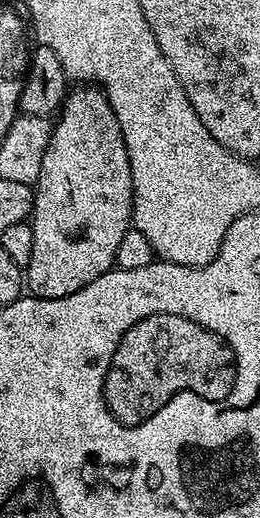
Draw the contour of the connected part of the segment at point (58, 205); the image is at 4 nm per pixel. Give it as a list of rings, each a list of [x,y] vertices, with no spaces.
[[[98,85],[76,86],[79,87],[68,93],[61,107],[59,122],[57,118],[54,123],[45,160],[41,160],[41,176],[33,187],[35,208],[29,219],[33,228],[33,256],[29,256],[29,264],[25,267],[25,286],[37,298],[64,298],[75,294],[112,269],[121,236],[133,226],[135,193],[121,124],[117,124],[107,95]]]

